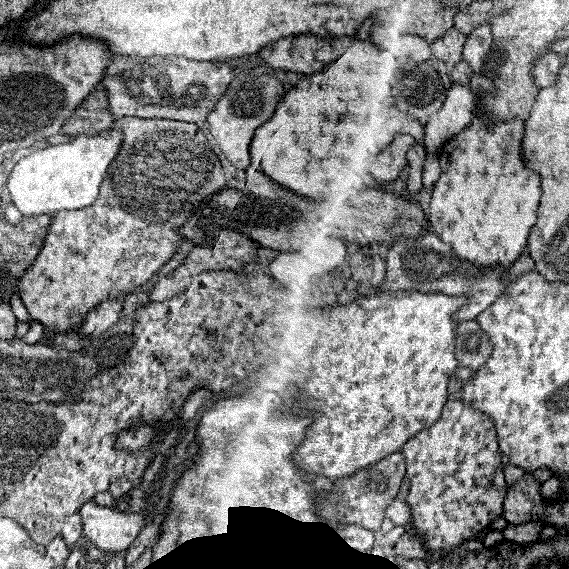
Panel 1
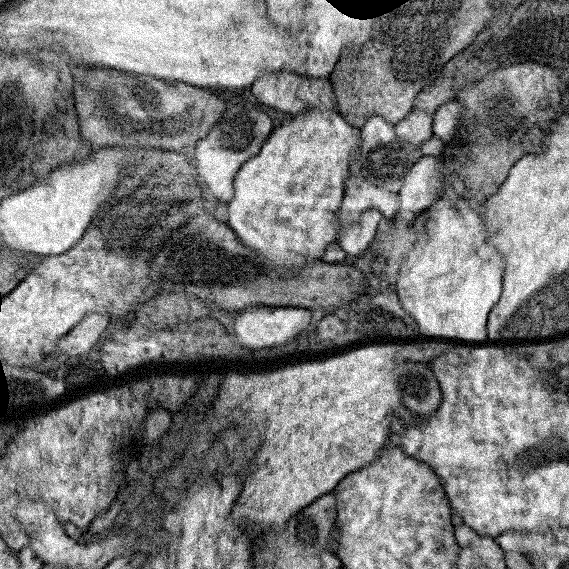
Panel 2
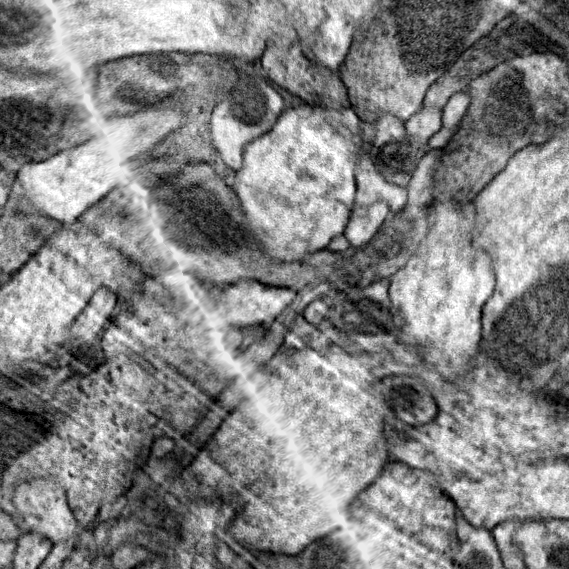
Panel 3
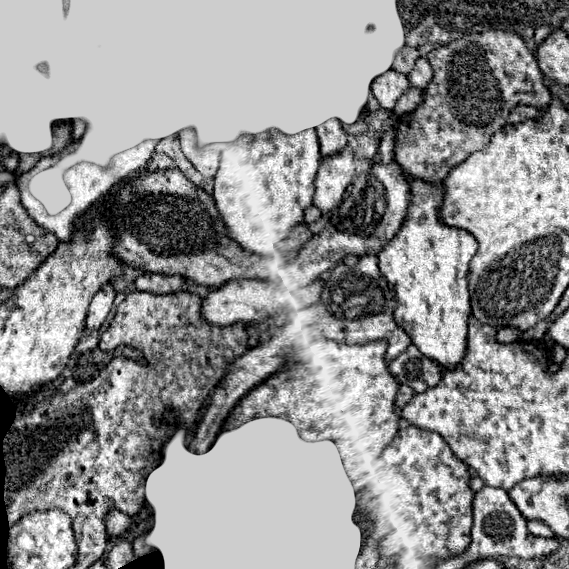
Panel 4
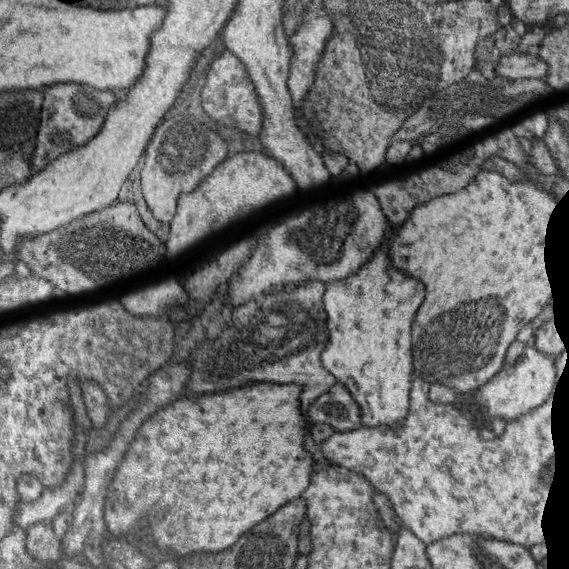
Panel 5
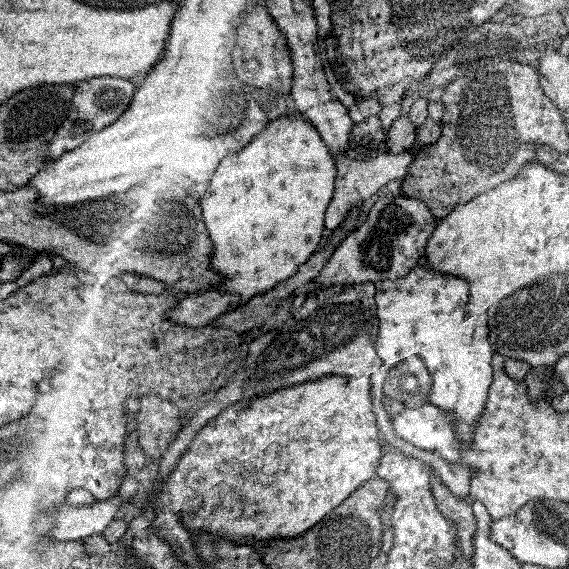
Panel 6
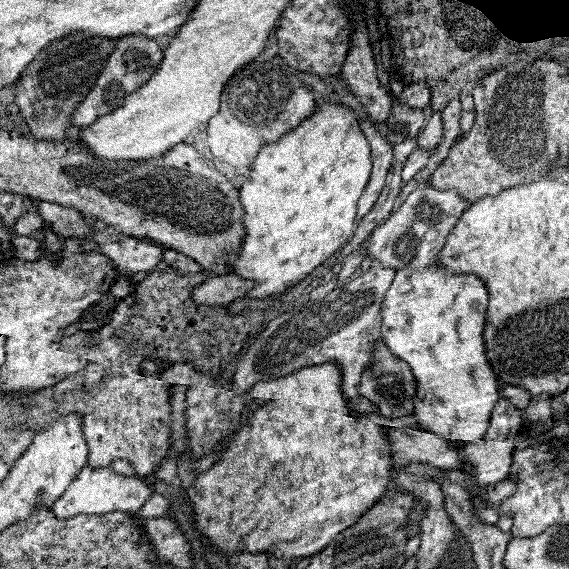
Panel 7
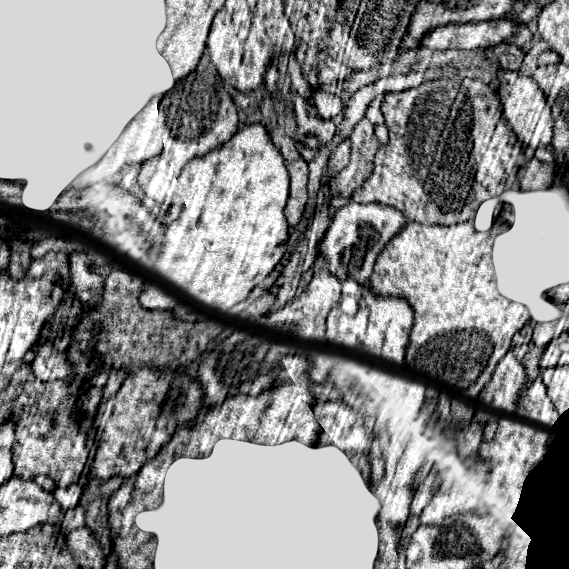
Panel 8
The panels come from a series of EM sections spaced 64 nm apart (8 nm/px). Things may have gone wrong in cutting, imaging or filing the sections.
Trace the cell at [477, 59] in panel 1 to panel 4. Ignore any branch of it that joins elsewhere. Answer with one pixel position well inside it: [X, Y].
[423, 70]

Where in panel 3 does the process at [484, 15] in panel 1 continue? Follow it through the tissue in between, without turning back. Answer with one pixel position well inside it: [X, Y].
[443, 90]

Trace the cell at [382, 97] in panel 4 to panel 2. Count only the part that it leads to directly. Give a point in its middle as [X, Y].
[416, 128]

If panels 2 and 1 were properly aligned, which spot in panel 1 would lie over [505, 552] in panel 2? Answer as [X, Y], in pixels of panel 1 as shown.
[543, 484]

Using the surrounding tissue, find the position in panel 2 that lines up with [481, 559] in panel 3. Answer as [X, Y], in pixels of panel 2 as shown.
[485, 566]

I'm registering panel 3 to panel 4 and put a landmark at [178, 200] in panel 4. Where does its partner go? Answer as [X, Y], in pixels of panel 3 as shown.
[193, 186]

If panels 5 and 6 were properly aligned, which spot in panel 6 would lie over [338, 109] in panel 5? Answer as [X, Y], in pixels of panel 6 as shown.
[365, 63]

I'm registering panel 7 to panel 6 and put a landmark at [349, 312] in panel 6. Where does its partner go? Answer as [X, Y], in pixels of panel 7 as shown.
[362, 296]

